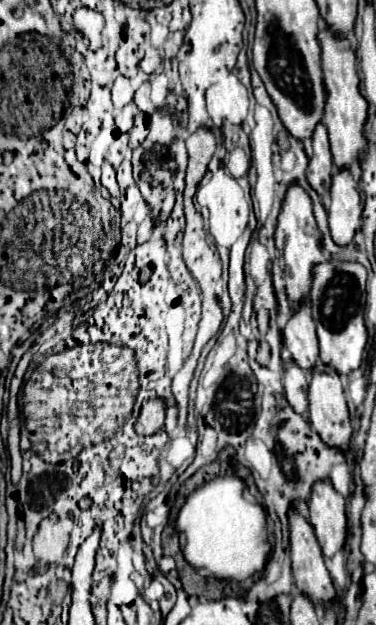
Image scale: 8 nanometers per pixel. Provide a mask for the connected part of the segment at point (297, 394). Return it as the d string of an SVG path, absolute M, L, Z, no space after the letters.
M289 360L283 366L283 386L289 404L293 406L295 412L303 414L307 408L307 388L309 388L309 378L303 368L299 368L293 360Z

